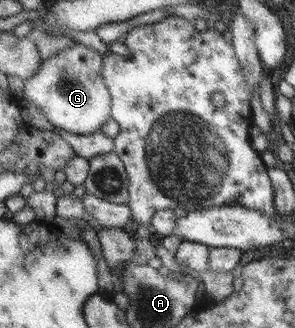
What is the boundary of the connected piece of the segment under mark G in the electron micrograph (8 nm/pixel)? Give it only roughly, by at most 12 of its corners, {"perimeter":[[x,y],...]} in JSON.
{"perimeter":[[75,42],[24,80],[55,128],[111,117],[105,54]]}

